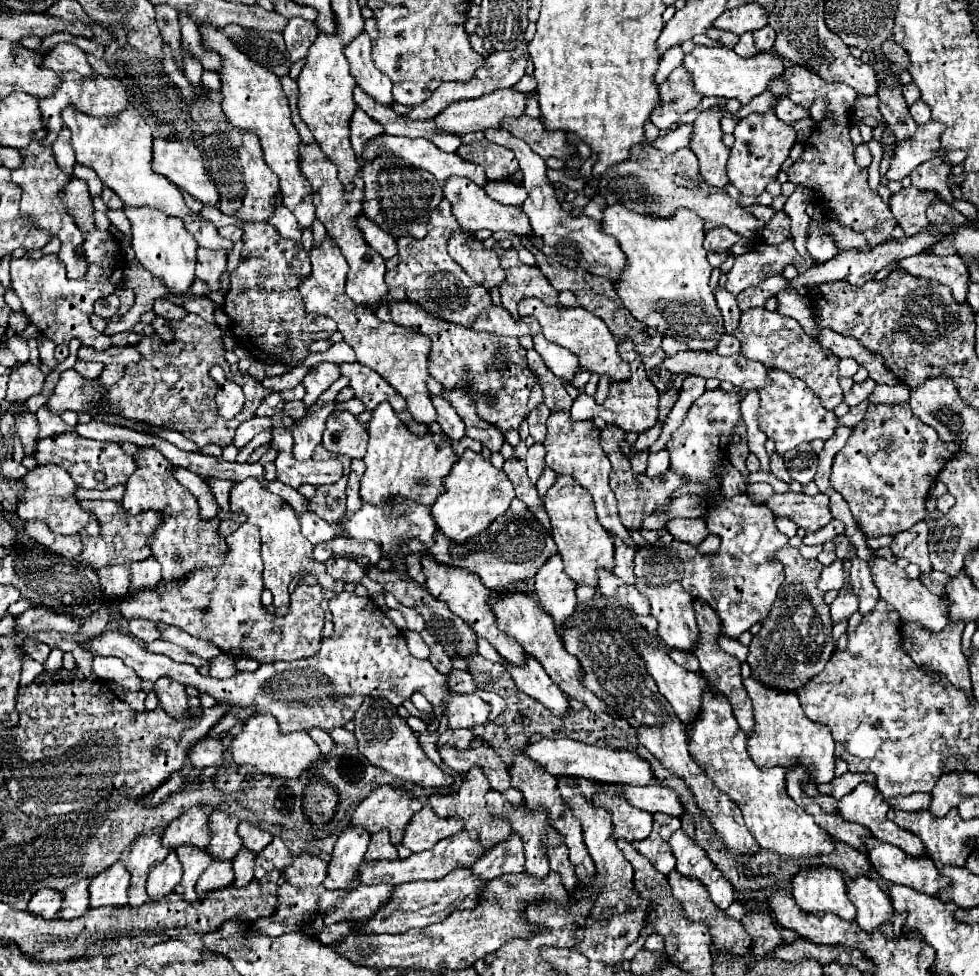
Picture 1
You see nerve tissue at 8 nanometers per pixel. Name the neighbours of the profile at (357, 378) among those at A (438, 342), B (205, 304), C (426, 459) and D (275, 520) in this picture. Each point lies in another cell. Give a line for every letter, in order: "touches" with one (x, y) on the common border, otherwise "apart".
A: apart
B: apart
C: touches (399, 418)
D: apart

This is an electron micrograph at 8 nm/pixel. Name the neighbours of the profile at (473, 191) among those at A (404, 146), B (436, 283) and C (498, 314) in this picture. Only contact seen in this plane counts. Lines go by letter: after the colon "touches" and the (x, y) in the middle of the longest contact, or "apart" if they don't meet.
A: touches (463, 177)
B: touches (452, 213)
C: apart

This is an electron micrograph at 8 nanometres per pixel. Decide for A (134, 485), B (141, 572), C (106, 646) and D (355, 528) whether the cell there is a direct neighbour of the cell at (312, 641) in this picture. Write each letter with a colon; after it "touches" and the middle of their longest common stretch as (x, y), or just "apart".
A: touches (202, 566)
B: touches (147, 586)
C: touches (296, 659)
D: apart

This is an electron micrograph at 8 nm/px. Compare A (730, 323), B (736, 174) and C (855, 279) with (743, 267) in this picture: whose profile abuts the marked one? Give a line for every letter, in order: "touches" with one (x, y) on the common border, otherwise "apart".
A: touches (729, 292)
B: apart
C: touches (806, 269)

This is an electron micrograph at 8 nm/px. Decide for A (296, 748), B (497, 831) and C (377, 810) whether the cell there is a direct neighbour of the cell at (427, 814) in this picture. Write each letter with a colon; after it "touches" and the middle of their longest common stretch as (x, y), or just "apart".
A: apart
B: touches (446, 816)
C: touches (409, 822)

